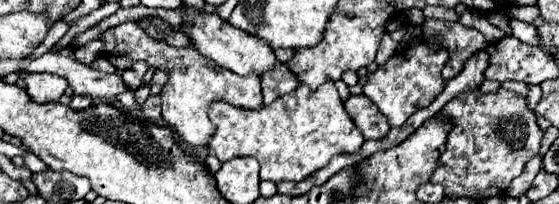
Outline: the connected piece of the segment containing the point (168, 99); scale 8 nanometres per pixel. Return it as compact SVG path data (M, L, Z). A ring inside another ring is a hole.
M125 22L115 28L109 28L101 34L101 40L105 42L103 56L117 68L125 70L129 64L143 60L149 68L159 68L169 74L169 80L161 88L161 110L163 120L177 130L177 134L189 142L193 148L207 146L209 138L213 136L213 124L207 116L209 104L213 100L225 100L239 108L259 108L263 106L259 76L251 72L249 76L237 76L235 72L229 72L227 68L221 68L213 64L211 60L201 58L201 54L195 48L175 48L165 44L163 40L151 38L143 28L139 28L135 22Z

